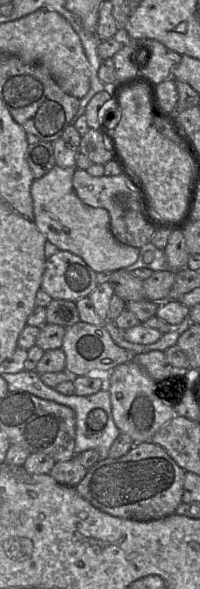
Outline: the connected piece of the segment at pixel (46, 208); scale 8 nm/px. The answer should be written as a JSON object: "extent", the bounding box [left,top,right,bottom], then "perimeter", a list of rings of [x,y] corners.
{"extent":[30,166,140,272],"perimeter":[[[54,166],[47,174],[35,179],[30,193],[34,220],[48,242],[61,251],[69,251],[98,272],[114,272],[133,265],[140,257],[140,249],[118,242],[110,229],[110,216],[104,208],[83,203],[76,195],[72,179],[77,167]]]}

